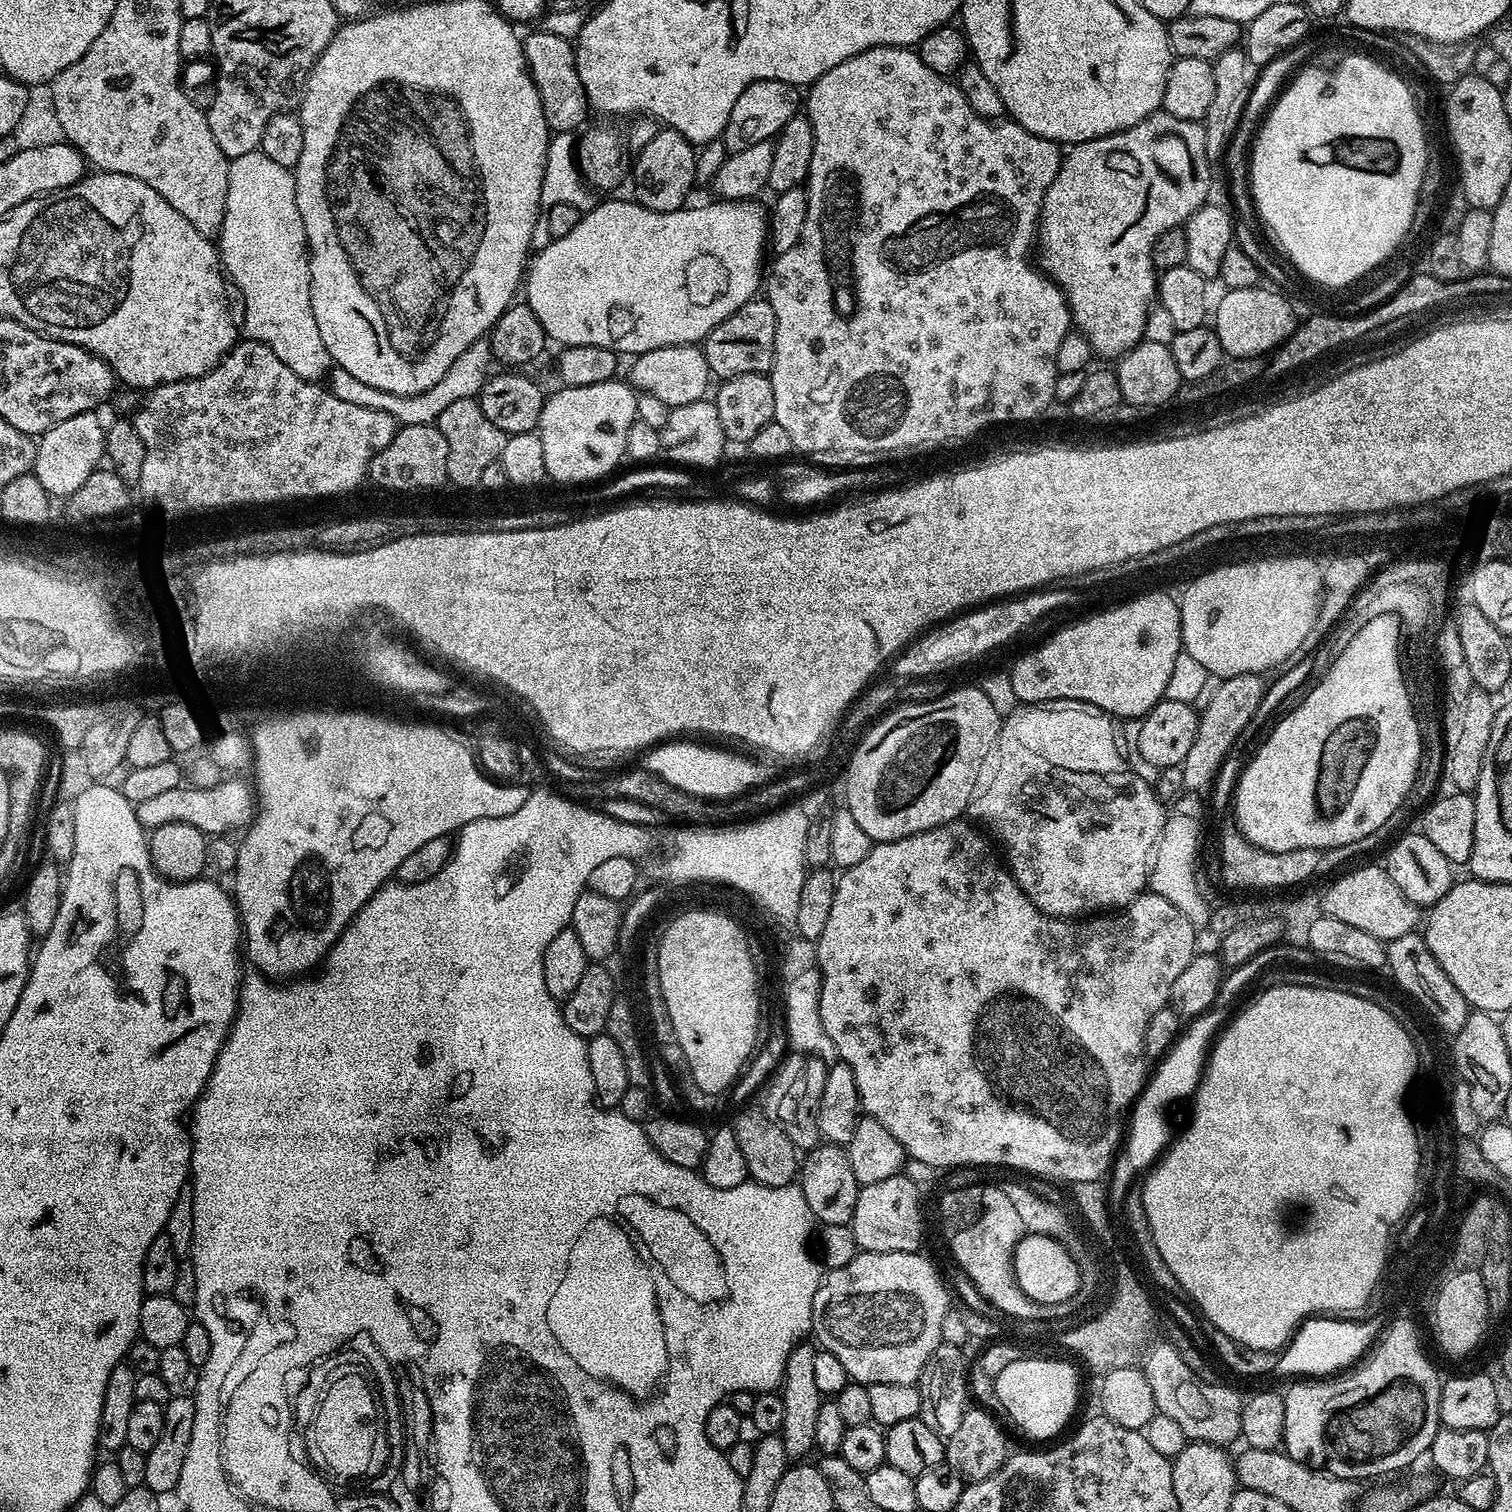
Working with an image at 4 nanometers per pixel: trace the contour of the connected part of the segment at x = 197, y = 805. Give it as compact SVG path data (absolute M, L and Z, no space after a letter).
M224 778L219 784L209 788L181 786L174 790L165 790L155 798L135 805L136 818L146 830L153 830L164 823L188 823L208 838L220 836L223 832L239 833L251 824L258 808L258 801L254 795L253 785L247 779L236 779L240 778Z

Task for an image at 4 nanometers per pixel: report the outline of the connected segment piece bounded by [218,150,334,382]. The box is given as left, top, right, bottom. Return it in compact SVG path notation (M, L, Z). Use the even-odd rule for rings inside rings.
M262 151L251 152L250 154L242 154L238 158L234 158L228 165L228 189L226 190L226 214L224 221L220 227L220 235L218 237L218 251L220 253L220 263L223 271L226 273L227 279L236 283L236 288L240 291L240 296L244 299L244 324L242 320L242 332L249 340L257 340L266 346L270 346L270 350L274 350L274 354L281 360L286 362L286 366L290 366L290 370L294 370L294 374L298 374L298 378L309 382L320 382L325 378L324 375L328 371L333 371L334 365L330 358L330 350L326 350L326 346L322 346L322 334L318 334L318 322L314 322L314 310L310 310L310 266L308 265L308 239L306 238L306 230L302 226L302 214L298 214L298 198L296 197L296 177L289 169L278 166L278 162L266 158L266 154Z

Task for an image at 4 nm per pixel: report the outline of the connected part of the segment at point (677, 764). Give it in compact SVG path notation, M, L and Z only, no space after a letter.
M668 740L650 748L642 760L648 772L697 799L728 800L773 781L778 772L770 762L752 760L726 750L683 740Z

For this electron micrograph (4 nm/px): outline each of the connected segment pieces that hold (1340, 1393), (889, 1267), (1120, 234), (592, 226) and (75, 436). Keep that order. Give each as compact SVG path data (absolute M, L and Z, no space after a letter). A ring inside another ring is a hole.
M1411 1319L1396 1320L1385 1327L1382 1335L1377 1339L1374 1347L1357 1363L1331 1378L1308 1378L1303 1382L1296 1382L1289 1392L1283 1393L1284 1405L1286 1406L1286 1430L1284 1431L1283 1451L1288 1453L1290 1458L1298 1462L1308 1464L1311 1468L1317 1468L1319 1472L1329 1472L1331 1476L1337 1476L1343 1480L1359 1480L1367 1482L1371 1476L1384 1476L1387 1472L1396 1472L1407 1464L1412 1464L1420 1455L1427 1453L1432 1447L1436 1431L1442 1427L1440 1422L1440 1386L1442 1376L1436 1373L1434 1365L1428 1361L1424 1348L1420 1345L1420 1332L1411 1324Z
M857 1251L856 1257L846 1266L833 1268L821 1279L820 1289L812 1296L812 1331L815 1343L823 1351L834 1354L842 1366L846 1366L846 1374L858 1384L877 1384L878 1382L898 1382L899 1384L916 1384L923 1373L928 1359L934 1353L936 1347L942 1343L942 1318L946 1318L950 1301L948 1292L944 1289L944 1284L940 1281L940 1276L936 1273L936 1268L920 1252L861 1252Z
M1163 110L1153 112L1138 126L1071 145L1063 153L1060 169L1046 190L1040 211L1038 264L1044 275L1063 290L1075 331L1087 338L1097 357L1125 356L1144 339L1144 326L1158 283L1152 261L1154 242L1166 230L1187 224L1197 210L1209 203L1212 168L1203 123L1174 118Z
M628 198L628 200L601 199L596 207L587 209L581 215L578 226L574 226L574 230L570 230L570 234L566 234L566 238L549 239L548 245L537 256L535 253L531 257L522 281L523 299L530 306L530 310L534 310L538 322L542 322L542 330L547 334L549 341L557 340L557 345L560 346L570 344L574 346L606 346L614 349L618 354L625 354L624 352L639 354L658 350L662 346L699 345L703 342L710 334L710 330L714 330L714 326L718 326L723 320L730 318L730 314L734 314L734 310L742 307L747 300L753 299L759 293L756 292L759 288L761 291L762 273L766 268L764 248L766 252L766 245L770 240L768 230L770 216L766 208L758 204L759 202L753 202L751 199L717 199L715 203L704 204L701 208L685 206L673 212L655 212L646 206L637 204L632 198Z
M87 412L66 418L66 422L58 422L43 436L39 437L36 446L36 463L34 475L42 486L46 486L48 495L53 498L67 498L90 478L90 474L101 467L105 459L104 433L105 425L100 425L99 415L96 412Z

